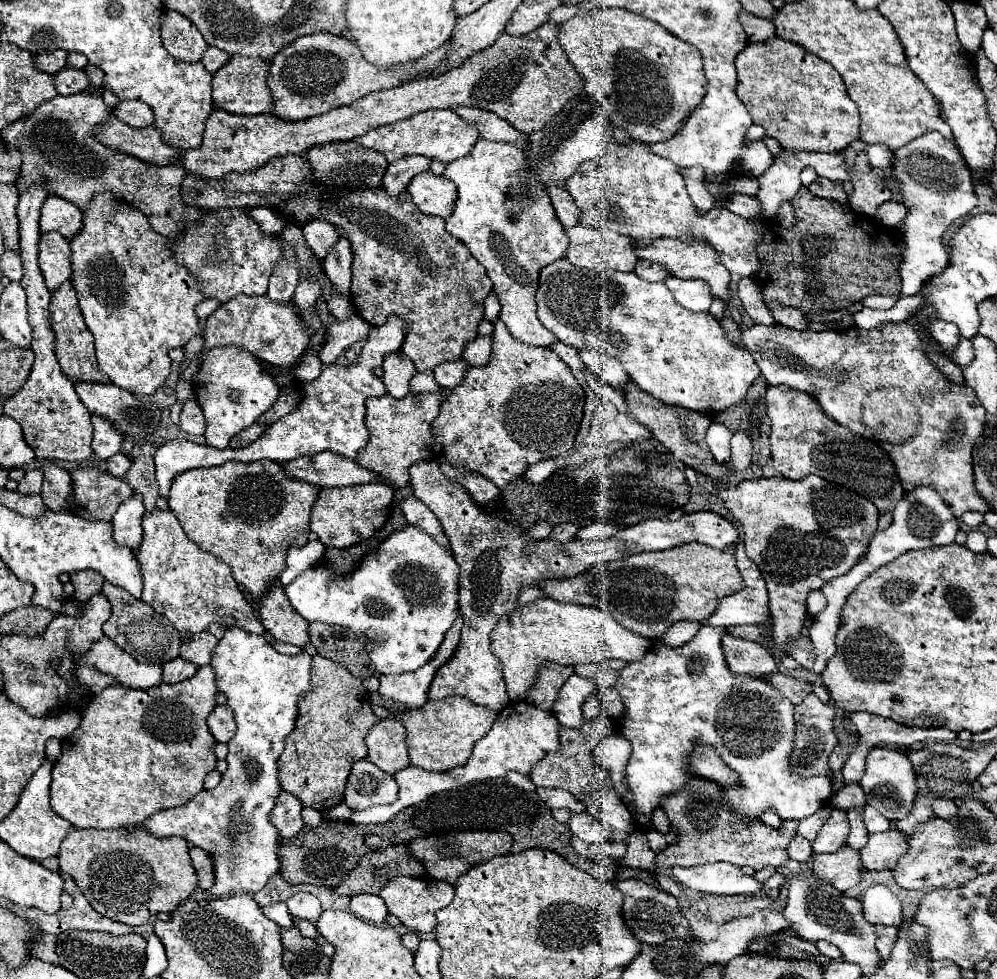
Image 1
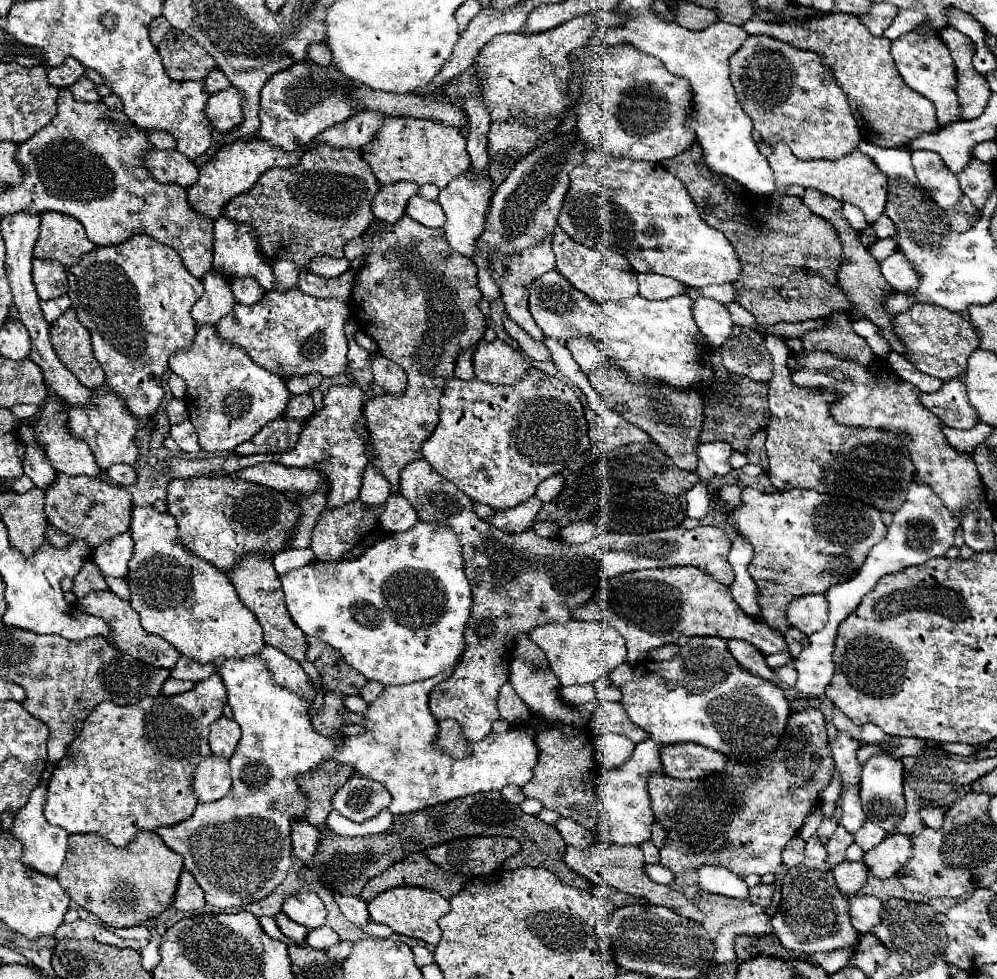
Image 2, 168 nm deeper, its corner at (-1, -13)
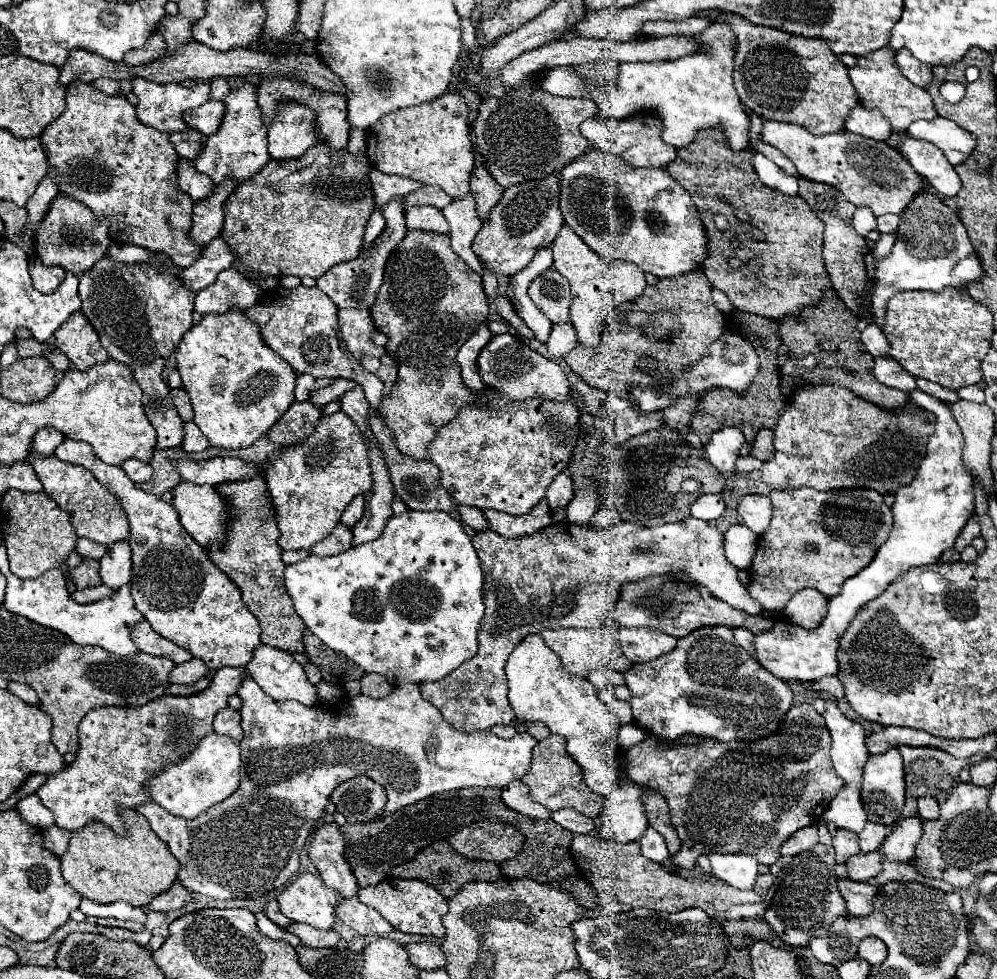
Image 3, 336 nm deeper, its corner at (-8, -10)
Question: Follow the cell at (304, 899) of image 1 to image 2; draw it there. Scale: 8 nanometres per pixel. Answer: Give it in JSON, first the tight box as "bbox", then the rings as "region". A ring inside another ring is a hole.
{"bbox":[281,890,325,930],"region":[[[299,890],[293,896],[287,896],[281,910],[297,924],[307,930],[319,928],[325,922],[325,904],[311,890]]]}

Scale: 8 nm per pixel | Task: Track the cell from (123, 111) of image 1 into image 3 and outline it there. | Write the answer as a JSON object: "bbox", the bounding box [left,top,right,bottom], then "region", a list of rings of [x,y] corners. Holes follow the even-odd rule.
{"bbox":[170,129,202,159],"region":[[[194,129],[186,131],[186,133],[170,133],[170,143],[174,145],[176,153],[184,159],[196,159],[200,149],[202,149],[202,135]]]}

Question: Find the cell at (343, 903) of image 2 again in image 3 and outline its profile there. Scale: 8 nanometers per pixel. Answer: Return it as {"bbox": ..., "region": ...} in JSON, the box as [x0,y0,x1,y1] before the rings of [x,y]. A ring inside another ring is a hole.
{"bbox":[308,823,358,899],"region":[[[324,823],[312,833],[312,843],[308,849],[310,861],[318,867],[320,877],[326,887],[342,895],[342,899],[358,897],[358,883],[344,859],[346,841],[340,835],[336,823]]]}

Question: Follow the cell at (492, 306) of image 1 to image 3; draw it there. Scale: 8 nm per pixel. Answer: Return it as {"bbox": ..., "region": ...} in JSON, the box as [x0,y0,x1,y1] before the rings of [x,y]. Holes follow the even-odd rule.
{"bbox":[472,175,564,277],"region":[[[546,175],[544,179],[538,181],[524,181],[506,187],[502,199],[490,211],[488,221],[476,235],[472,243],[472,251],[478,255],[484,267],[488,267],[494,275],[510,277],[522,271],[532,261],[540,245],[548,247],[562,229],[564,217],[558,205],[560,205],[558,175]]]}

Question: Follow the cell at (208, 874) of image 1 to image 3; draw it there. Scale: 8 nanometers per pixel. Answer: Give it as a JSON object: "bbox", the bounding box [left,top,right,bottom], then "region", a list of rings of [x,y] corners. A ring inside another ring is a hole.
{"bbox":[148,881,192,913],"region":[[[174,881],[174,885],[166,893],[162,893],[150,901],[148,909],[168,913],[172,909],[180,909],[180,907],[188,905],[190,901],[192,901],[192,893],[180,881]]]}

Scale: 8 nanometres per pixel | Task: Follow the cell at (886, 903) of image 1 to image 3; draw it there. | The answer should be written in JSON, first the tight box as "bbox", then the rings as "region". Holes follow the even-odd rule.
{"bbox":[838,879,876,917],"region":[[[840,879],[838,889],[842,891],[842,895],[846,899],[846,907],[848,907],[850,915],[866,917],[874,911],[874,907],[872,907],[872,899],[876,895],[874,885],[858,883],[858,881],[850,881],[850,879]]]}

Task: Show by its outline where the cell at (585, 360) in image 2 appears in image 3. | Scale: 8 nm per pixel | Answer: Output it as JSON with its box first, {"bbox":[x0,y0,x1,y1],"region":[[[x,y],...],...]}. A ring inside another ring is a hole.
{"bbox":[550,225,646,347],"region":[[[562,225],[558,237],[550,245],[554,251],[554,267],[560,271],[568,281],[572,289],[574,303],[570,307],[570,323],[576,329],[578,343],[582,347],[596,347],[602,335],[602,323],[606,317],[608,307],[616,307],[622,301],[632,301],[642,295],[646,287],[644,273],[640,271],[638,265],[622,259],[606,261],[598,253],[594,253],[568,225]]]}

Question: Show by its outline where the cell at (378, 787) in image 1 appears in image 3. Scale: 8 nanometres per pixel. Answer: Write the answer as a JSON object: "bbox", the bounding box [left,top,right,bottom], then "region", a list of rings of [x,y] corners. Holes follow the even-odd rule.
{"bbox":[330,775,388,823],"region":[[[360,775],[336,787],[330,799],[348,823],[362,823],[378,819],[384,813],[388,797],[380,783]]]}

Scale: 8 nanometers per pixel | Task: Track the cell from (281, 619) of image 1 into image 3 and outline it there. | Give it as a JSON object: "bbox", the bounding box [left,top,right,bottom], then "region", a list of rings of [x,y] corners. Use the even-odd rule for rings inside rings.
{"bbox":[208,477,304,653],"region":[[[254,477],[250,481],[234,481],[218,485],[222,495],[228,497],[232,505],[232,523],[228,529],[228,539],[222,547],[208,549],[210,559],[238,585],[242,591],[244,603],[256,615],[262,629],[262,643],[288,651],[288,653],[304,653],[304,621],[296,615],[292,607],[292,599],[284,587],[284,563],[280,559],[282,547],[278,545],[280,531],[276,527],[276,519],[270,513],[266,483],[262,477]]]}

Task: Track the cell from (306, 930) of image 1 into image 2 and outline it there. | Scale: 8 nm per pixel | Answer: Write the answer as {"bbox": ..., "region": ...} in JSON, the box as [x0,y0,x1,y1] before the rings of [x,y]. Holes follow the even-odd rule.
{"bbox":[275,912,307,944],"region":[[[279,912],[279,914],[275,914],[275,922],[277,922],[277,926],[279,926],[279,930],[287,936],[287,938],[291,938],[295,944],[303,944],[303,940],[305,940],[305,936],[307,936],[307,928],[305,926],[299,926],[299,924],[295,924],[293,920],[289,920],[283,912]]]}

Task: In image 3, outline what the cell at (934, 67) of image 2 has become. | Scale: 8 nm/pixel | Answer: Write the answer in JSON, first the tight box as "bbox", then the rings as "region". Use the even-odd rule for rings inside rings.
{"bbox":[896,49,932,87],"region":[[[900,49],[896,53],[896,63],[898,69],[906,79],[910,79],[918,87],[928,87],[932,83],[932,67],[918,61],[908,49]]]}

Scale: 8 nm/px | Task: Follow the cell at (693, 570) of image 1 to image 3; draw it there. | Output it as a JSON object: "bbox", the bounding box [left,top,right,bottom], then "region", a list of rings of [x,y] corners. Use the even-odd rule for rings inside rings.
{"bbox":[608,573,774,639],"region":[[[682,573],[678,575],[652,575],[644,577],[632,583],[626,583],[622,587],[622,595],[614,609],[608,613],[610,619],[620,623],[622,627],[650,627],[658,629],[662,633],[668,633],[676,639],[690,635],[694,629],[700,627],[714,627],[714,625],[726,625],[730,629],[746,627],[754,635],[760,635],[764,631],[770,631],[774,627],[774,619],[766,615],[748,615],[746,611],[734,609],[728,603],[714,597],[706,587],[690,583]]]}

